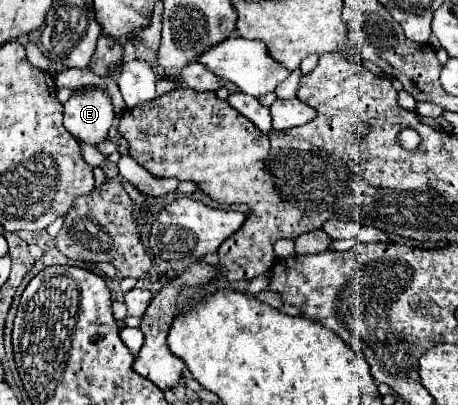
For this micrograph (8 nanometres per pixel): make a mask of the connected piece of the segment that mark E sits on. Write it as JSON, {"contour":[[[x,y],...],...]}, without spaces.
{"contour":[[[83,87],[83,93],[73,93],[63,105],[63,125],[65,129],[91,145],[97,145],[107,137],[113,125],[115,113],[111,107],[111,97],[103,87]]]}

